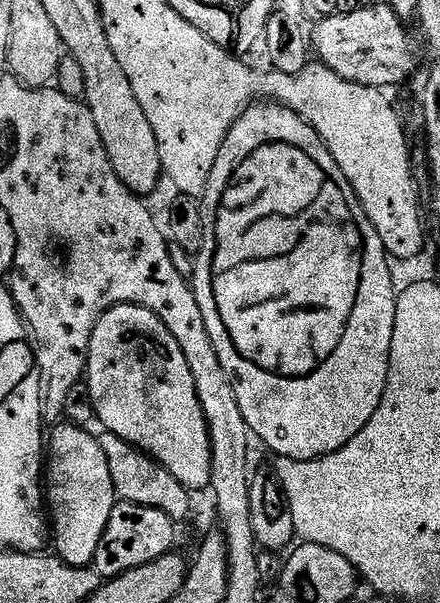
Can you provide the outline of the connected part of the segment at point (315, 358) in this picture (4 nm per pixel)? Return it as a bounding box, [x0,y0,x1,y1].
[192,100,397,462]

